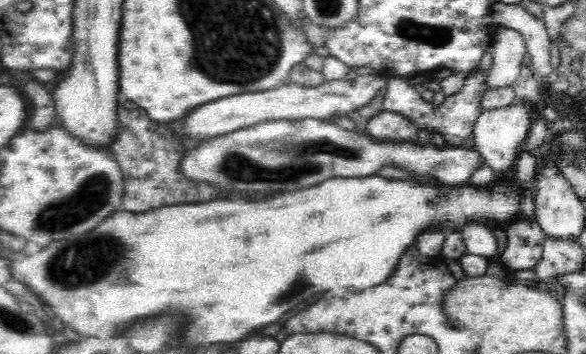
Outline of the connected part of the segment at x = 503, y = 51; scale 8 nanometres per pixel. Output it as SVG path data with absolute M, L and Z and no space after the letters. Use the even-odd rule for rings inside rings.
M497 26L492 40L493 65L486 79L485 92L506 88L520 78L520 66L528 56L525 38L516 30Z

